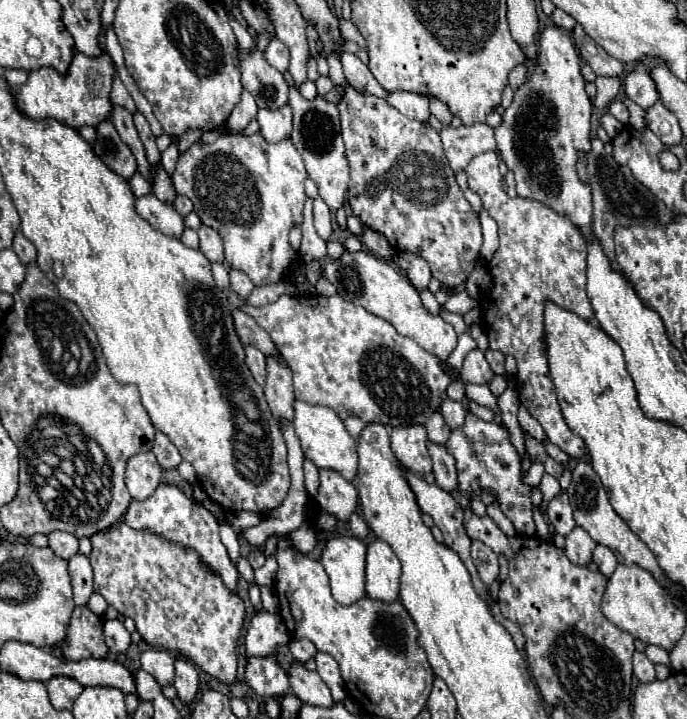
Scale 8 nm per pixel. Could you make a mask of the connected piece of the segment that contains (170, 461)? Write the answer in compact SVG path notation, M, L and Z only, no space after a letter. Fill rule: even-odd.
M161 431L155 433L155 445L153 445L153 453L159 461L159 465L163 469L175 469L181 463L181 455L175 449L175 445L169 441L167 435L163 435Z

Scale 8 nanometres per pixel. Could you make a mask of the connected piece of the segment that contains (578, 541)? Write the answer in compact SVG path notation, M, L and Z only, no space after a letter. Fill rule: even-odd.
M575 527L565 537L565 553L567 553L569 561L575 565L589 565L595 545L597 543L581 527Z

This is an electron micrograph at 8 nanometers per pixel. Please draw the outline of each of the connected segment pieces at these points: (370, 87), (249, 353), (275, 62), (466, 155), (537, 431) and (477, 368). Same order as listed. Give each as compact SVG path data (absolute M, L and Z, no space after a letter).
M343 53L341 55L341 63L343 63L345 79L347 79L347 83L351 87L359 89L361 93L375 95L375 97L387 97L387 91L375 81L371 71L367 69L367 65L363 65L359 61L359 57L355 57L353 53Z
M253 345L245 347L245 365L253 373L255 381L259 385L265 385L265 355L259 349L255 349Z
M273 39L267 47L267 61L269 65L273 65L277 71L285 73L287 71L287 65L291 61L291 55L287 53L287 45L283 45L283 41L279 39Z
M475 123L471 127L443 127L441 141L445 155L449 159L451 169L457 173L467 167L467 163L485 151L495 151L495 137L493 129L483 123Z
M523 405L519 407L519 423L521 423L521 427L527 431L527 435L535 437L535 439L541 441L541 443L547 441L547 435L545 435L545 431L543 431L543 427L539 425L539 421L533 419L533 417L529 415L529 411L527 411Z
M473 349L465 361L463 361L463 369L461 369L461 379L465 383L477 383L477 385L485 385L489 383L493 377L493 371L487 363L487 359L483 357L483 353L479 349Z

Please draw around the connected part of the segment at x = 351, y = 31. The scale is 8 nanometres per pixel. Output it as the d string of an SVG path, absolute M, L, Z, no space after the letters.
M339 19L339 29L343 29L343 39L345 39L345 41L353 41L353 43L365 47L365 41L363 41L361 33L353 27L351 21L347 21L347 19Z

